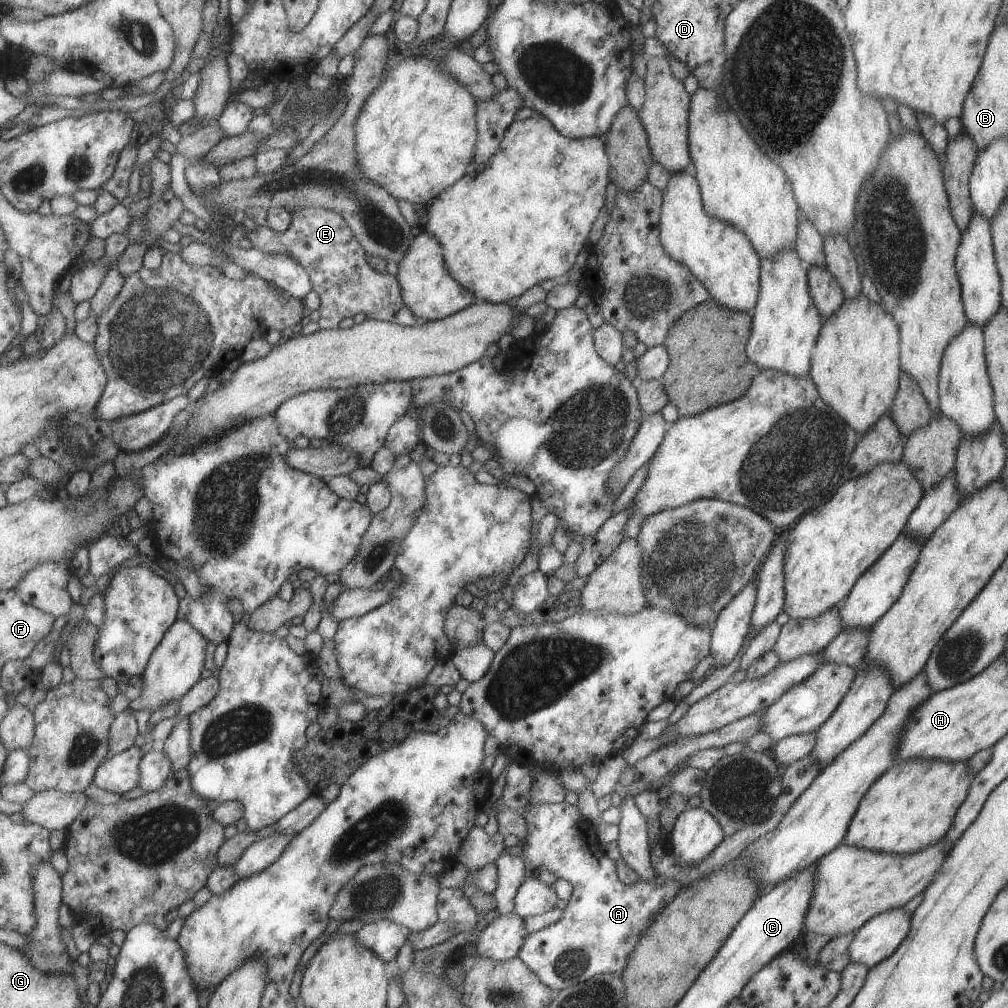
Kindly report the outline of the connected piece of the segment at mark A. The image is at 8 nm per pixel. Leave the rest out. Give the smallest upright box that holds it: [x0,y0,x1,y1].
[516,800,678,992]

